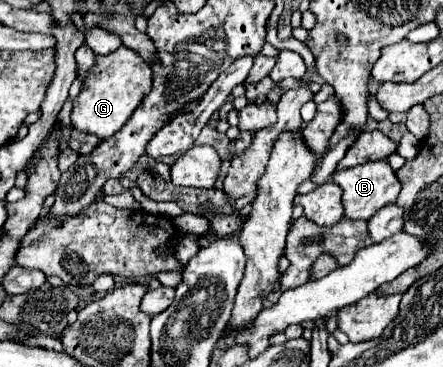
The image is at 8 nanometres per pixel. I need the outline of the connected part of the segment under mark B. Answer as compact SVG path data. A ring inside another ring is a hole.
M373 161L373 163L363 163L359 167L353 167L353 169L335 171L331 181L343 189L343 209L345 209L345 215L351 219L367 221L383 205L395 203L395 199L399 195L399 181L387 161Z

